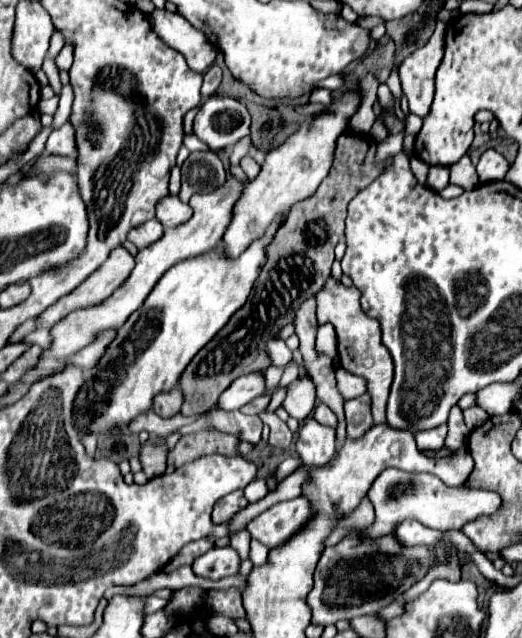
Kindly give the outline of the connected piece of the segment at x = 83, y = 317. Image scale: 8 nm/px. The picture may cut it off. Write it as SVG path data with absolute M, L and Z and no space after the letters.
M228 177L228 183L224 187L218 187L216 191L212 193L206 193L206 195L194 195L190 199L190 205L194 209L194 215L190 219L190 223L184 223L184 225L178 225L174 229L166 229L164 235L148 245L146 249L138 251L136 255L136 267L132 269L130 277L108 297L104 299L102 303L94 305L94 307L86 307L86 309L76 309L72 311L70 315L66 315L64 319L60 319L52 329L50 329L50 337L52 337L52 343L50 347L42 353L38 363L32 367L32 369L26 371L20 379L20 383L24 385L32 385L36 381L42 381L44 377L52 375L56 369L64 367L66 365L66 359L76 355L80 349L88 347L90 343L94 343L98 339L98 335L102 331L108 331L108 329L120 329L128 317L138 309L142 307L144 299L150 295L150 291L154 289L154 285L158 283L158 279L176 263L180 261L186 261L190 257L198 257L198 255L204 255L206 251L212 251L212 247L216 247L230 223L230 211L232 211L232 205L236 203L236 199L240 197L244 189L244 183L238 181L236 177Z

